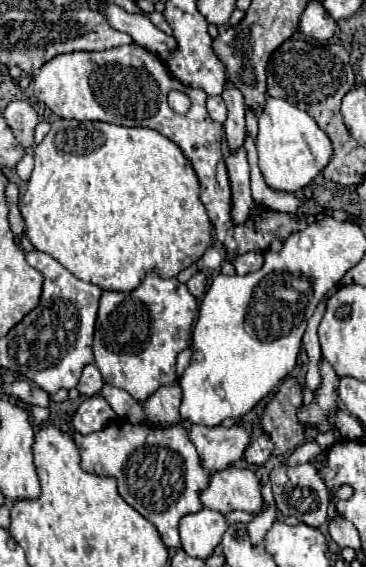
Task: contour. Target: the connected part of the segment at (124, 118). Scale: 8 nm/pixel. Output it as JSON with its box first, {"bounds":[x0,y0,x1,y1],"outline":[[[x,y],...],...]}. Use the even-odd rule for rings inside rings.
{"bounds":[32,44,316,258],"outline":[[[128,44],[102,52],[60,54],[50,62],[46,62],[36,72],[32,88],[34,88],[34,96],[60,118],[100,120],[120,126],[144,126],[158,130],[174,144],[178,144],[200,180],[200,200],[206,206],[210,222],[214,224],[216,238],[224,244],[228,254],[234,254],[230,258],[236,258],[246,252],[266,252],[274,238],[286,240],[290,234],[304,230],[308,224],[316,222],[314,214],[298,218],[296,214],[274,212],[256,204],[252,206],[250,216],[244,224],[234,224],[230,216],[232,210],[230,178],[220,152],[222,124],[214,122],[206,112],[208,94],[204,90],[188,88],[176,78],[172,78],[164,62],[156,54],[142,50],[138,44]],[[170,90],[180,90],[192,100],[192,108],[186,114],[180,116],[168,106],[166,96]]]}

